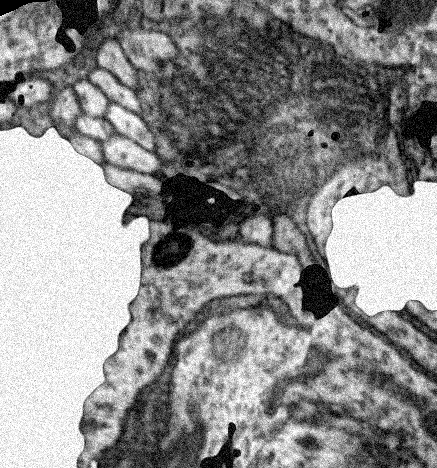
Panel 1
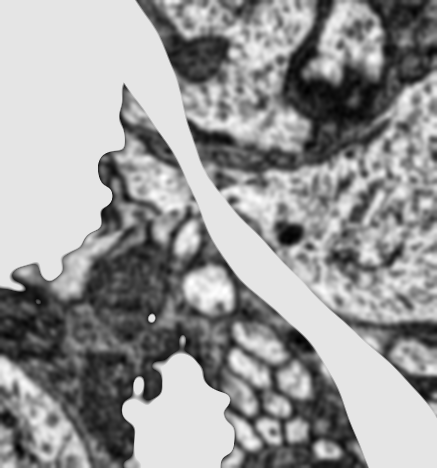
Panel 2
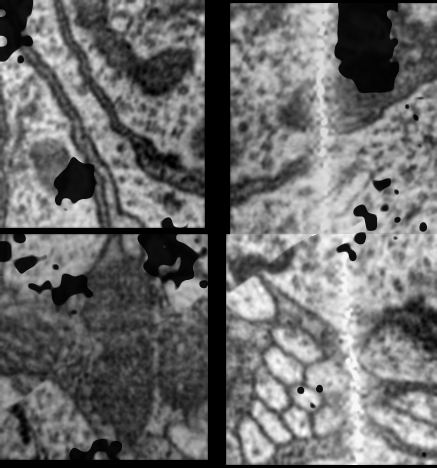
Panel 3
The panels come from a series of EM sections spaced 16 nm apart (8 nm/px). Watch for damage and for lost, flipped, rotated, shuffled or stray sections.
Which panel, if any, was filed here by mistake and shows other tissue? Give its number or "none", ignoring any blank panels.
none

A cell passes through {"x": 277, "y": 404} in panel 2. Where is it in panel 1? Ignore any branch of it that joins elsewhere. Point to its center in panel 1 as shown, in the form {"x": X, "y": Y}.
{"x": 98, "y": 127}

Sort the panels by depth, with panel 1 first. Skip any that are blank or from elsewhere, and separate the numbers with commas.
1, 3, 2

